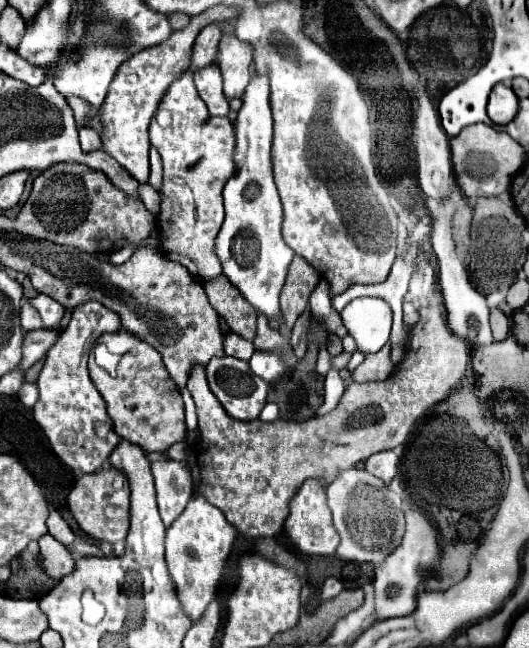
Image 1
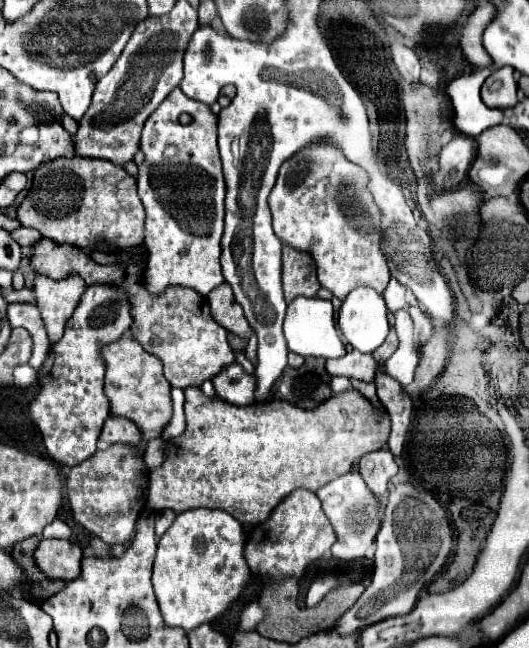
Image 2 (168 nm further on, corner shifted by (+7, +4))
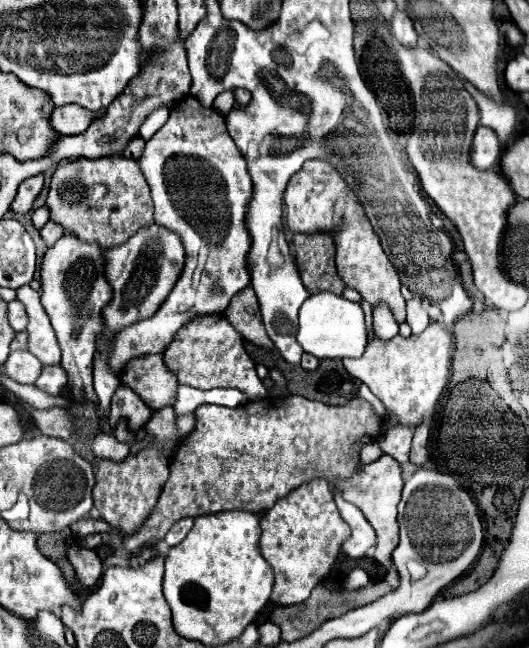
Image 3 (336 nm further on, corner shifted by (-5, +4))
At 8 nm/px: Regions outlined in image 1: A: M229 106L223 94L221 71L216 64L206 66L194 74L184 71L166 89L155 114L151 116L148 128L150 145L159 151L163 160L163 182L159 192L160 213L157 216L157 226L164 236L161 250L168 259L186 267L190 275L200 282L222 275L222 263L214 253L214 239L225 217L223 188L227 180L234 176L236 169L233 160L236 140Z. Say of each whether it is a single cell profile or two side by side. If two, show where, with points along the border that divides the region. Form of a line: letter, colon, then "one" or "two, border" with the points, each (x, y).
A: two, border (192, 74), (191, 77), (195, 90), (207, 107), (207, 110), (212, 115), (230, 117)

